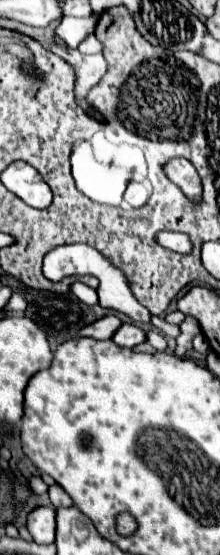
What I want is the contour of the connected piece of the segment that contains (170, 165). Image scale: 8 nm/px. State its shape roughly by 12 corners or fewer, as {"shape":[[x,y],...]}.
{"shape":[[170,159],[164,173],[192,201],[202,201],[202,181],[196,167]]}

